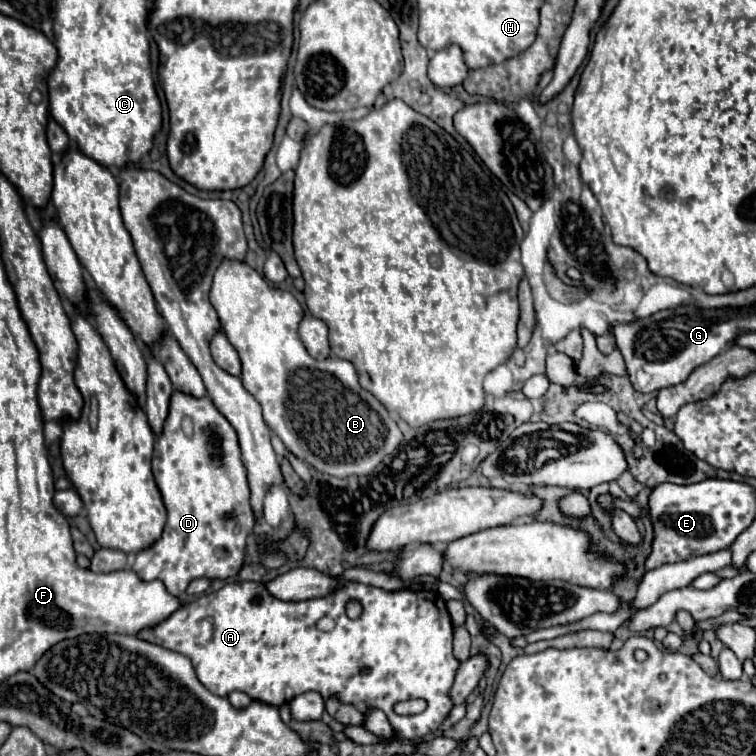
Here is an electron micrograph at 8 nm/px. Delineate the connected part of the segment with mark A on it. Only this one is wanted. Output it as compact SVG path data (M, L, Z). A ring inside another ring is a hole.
M339 577L339 585L325 597L287 603L275 599L263 583L231 583L187 603L163 623L143 629L139 637L189 657L199 681L219 697L227 697L231 691L243 691L255 701L281 707L289 703L291 697L317 691L325 701L337 697L341 703L355 705L361 711L385 711L399 739L421 739L437 731L453 709L449 691L459 659L453 655L453 623L445 599L437 591L385 591ZM351 599L363 605L363 615L359 619L349 619L345 615L345 605ZM363 669L369 669L369 673L363 675ZM411 699L427 701L427 709L419 715L397 715L393 711L395 703Z

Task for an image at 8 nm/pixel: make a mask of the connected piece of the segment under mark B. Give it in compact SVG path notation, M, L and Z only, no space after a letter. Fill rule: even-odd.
M225 259L213 279L211 305L221 317L229 343L241 357L243 387L259 401L265 423L277 433L287 451L291 451L297 459L305 461L321 473L333 473L333 477L361 477L373 473L375 467L401 445L401 429L389 411L359 385L355 367L349 361L329 357L327 369L319 369L319 361L307 353L297 333L299 321L303 319L303 309L289 291L271 289L269 283L247 263Z

